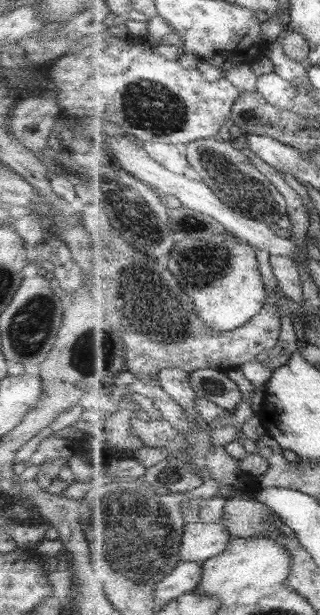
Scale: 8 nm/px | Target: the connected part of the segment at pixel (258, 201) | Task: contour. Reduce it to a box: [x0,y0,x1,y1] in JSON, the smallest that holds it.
[184,134,287,224]

